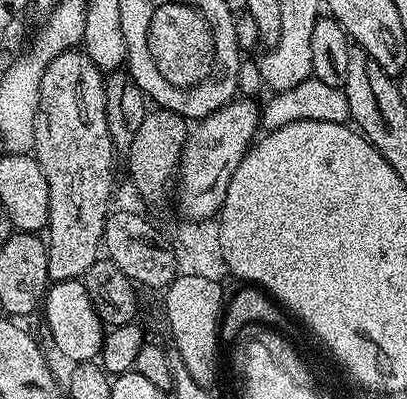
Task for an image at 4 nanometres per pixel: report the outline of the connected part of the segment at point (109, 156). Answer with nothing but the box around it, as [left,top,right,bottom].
[30,49,116,282]

